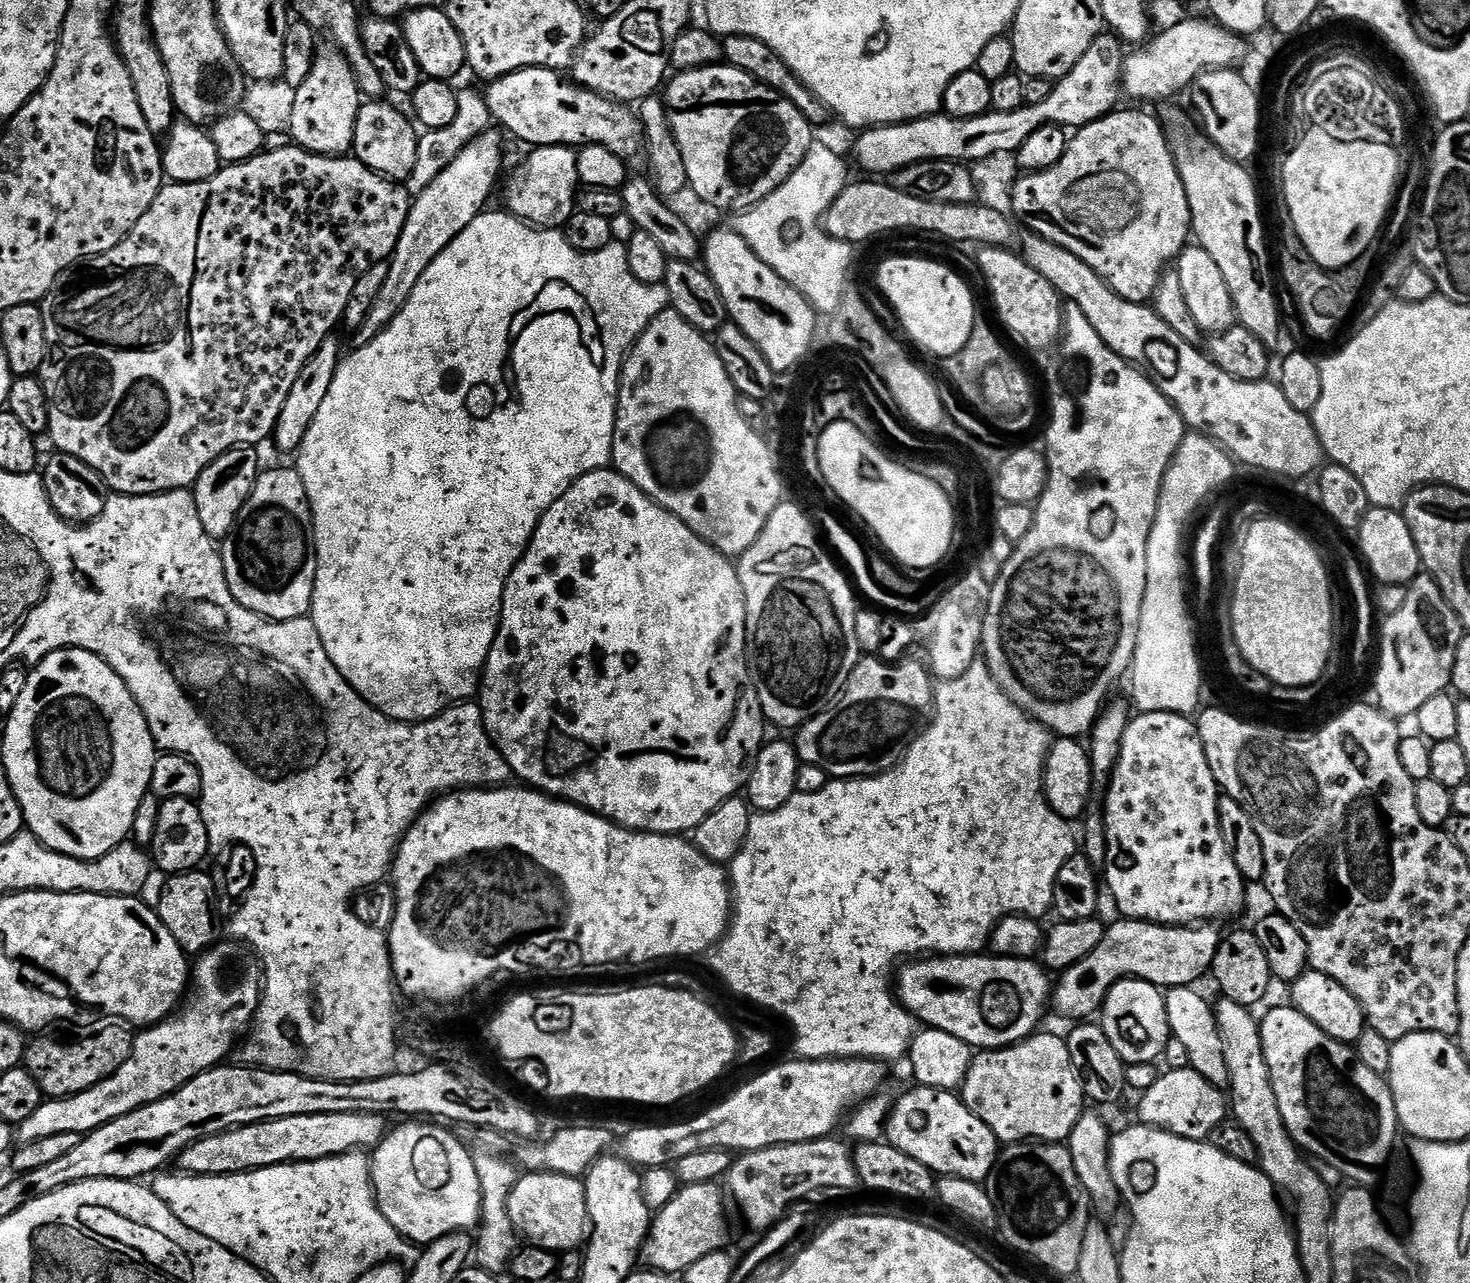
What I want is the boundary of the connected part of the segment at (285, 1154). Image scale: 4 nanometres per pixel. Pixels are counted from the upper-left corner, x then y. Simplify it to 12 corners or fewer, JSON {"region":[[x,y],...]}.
{"region":[[302,1114],[210,1134],[179,1171],[230,1176],[372,1150],[381,1114]]}

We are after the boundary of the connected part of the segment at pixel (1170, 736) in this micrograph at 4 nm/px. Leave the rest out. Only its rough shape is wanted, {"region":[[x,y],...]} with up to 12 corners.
{"region":[[1133,715],[1104,799],[1121,917],[1243,910],[1188,716]]}

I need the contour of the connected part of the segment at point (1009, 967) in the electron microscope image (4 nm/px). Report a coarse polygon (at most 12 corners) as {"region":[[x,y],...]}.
{"region":[[995,954],[913,959],[894,984],[921,1025],[974,1050],[1041,1027],[1049,973]]}

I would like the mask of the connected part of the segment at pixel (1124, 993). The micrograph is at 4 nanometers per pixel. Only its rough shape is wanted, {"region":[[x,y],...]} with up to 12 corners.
{"region":[[1119,980],[1102,1009],[1110,1046],[1129,1064],[1167,1050],[1164,992]]}

